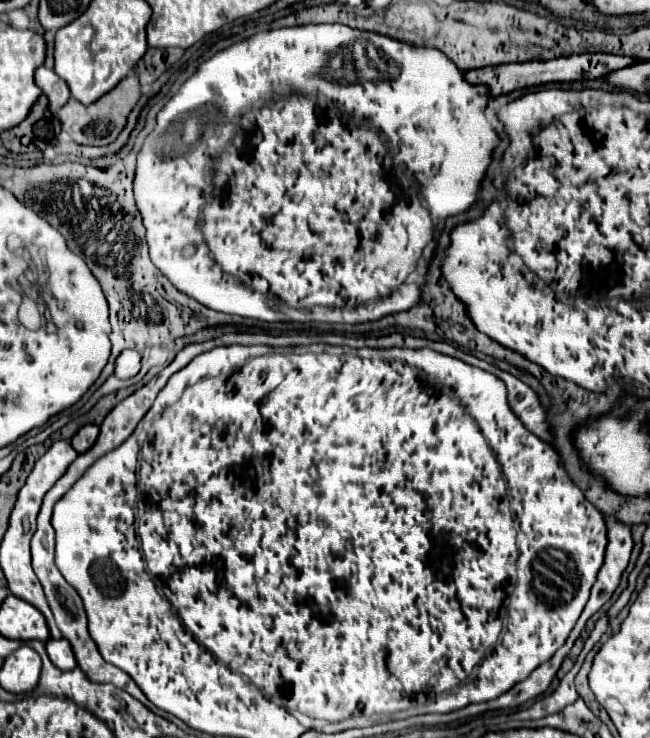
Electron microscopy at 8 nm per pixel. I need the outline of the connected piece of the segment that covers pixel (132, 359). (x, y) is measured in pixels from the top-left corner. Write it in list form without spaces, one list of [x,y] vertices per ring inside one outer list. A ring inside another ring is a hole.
[[[125,349],[119,353],[117,361],[115,361],[115,377],[119,379],[131,379],[139,373],[141,369],[141,355],[133,349]]]

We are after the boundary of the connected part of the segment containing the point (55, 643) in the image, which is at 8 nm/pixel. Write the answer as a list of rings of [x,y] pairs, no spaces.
[[[47,639],[45,651],[57,669],[61,669],[61,671],[75,669],[75,657],[71,655],[71,647],[69,647],[67,639]]]

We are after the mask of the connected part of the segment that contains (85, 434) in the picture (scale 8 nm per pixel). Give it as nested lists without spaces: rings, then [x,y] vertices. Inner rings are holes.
[[[83,425],[71,439],[71,445],[77,453],[85,453],[87,449],[93,447],[93,443],[97,441],[99,435],[99,427],[97,425]]]

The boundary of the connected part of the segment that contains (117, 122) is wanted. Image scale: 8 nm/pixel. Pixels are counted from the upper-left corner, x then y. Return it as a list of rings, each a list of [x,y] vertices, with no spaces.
[[[131,71],[113,91],[103,95],[93,105],[81,105],[79,101],[71,99],[65,107],[61,107],[59,119],[63,123],[63,129],[73,137],[75,143],[79,143],[79,145],[93,145],[93,147],[109,145],[109,143],[113,143],[119,137],[123,127],[127,125],[127,117],[133,111],[133,107],[137,105],[139,97],[141,97],[141,85],[139,85],[137,73]]]

